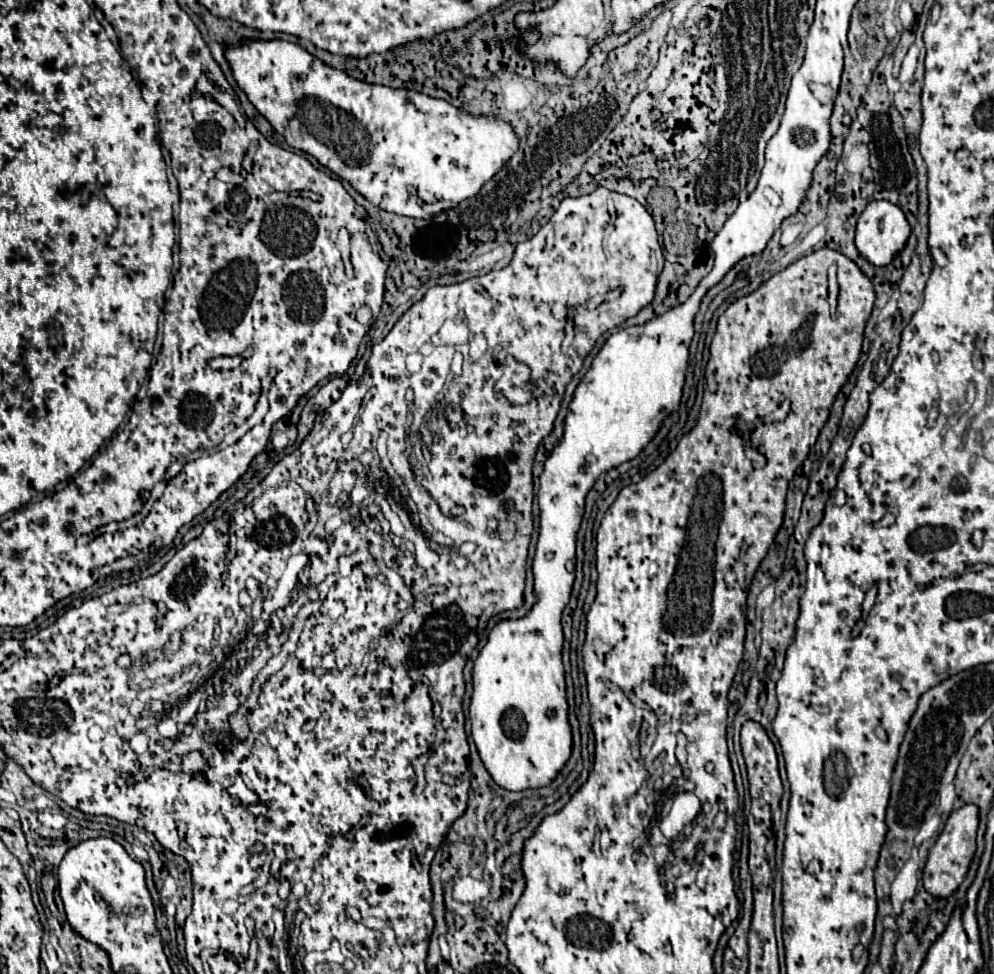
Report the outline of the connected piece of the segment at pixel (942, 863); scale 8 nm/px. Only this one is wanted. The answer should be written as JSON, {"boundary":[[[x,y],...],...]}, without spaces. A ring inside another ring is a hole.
{"boundary":[[[966,804],[950,814],[946,820],[944,830],[940,832],[936,844],[930,848],[926,868],[924,868],[924,888],[932,896],[948,898],[956,892],[956,888],[962,884],[968,866],[972,862],[972,856],[976,852],[976,830],[978,830],[978,808],[974,804]]]}

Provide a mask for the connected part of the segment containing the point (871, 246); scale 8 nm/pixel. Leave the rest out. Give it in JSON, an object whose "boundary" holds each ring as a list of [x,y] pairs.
{"boundary":[[[888,200],[868,202],[856,224],[856,248],[872,266],[888,266],[894,260],[894,254],[906,246],[908,236],[910,226],[904,212],[896,204],[890,204]]]}

